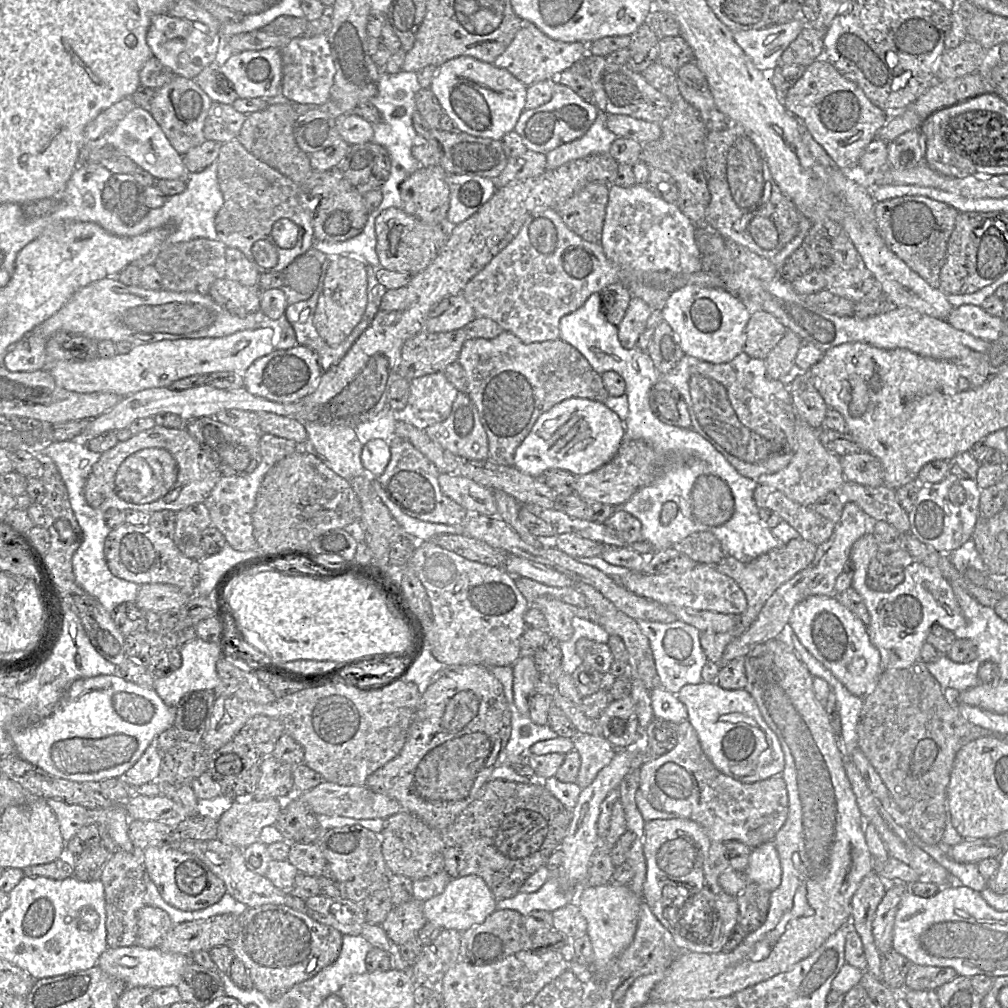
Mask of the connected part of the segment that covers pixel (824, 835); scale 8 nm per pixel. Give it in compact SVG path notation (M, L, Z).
M783 631L779 638L770 639L752 649L744 657L744 666L746 671L747 683L745 689L752 695L755 699L760 713L769 726L769 728L776 734L782 752L784 756L784 769L782 771L782 778L785 782L787 794L788 794L788 814L787 818L777 832L776 836L772 840L781 864L781 883L780 885L770 892L769 899L769 910L765 922L755 931L748 933L744 940L732 951L730 952L718 952L718 953L697 953L697 952L683 952L666 970L665 975L662 980L660 980L651 990L649 997L652 1002L676 1002L684 1000L705 1000L705 999L715 999L726 996L734 996L737 992L753 986L759 982L768 980L775 975L789 971L798 962L808 957L817 948L819 948L829 936L835 933L843 925L851 921L851 903L852 898L857 891L862 879L869 873L875 871L881 879L887 883L902 882L907 884L912 884L919 881L919 875L911 867L905 863L895 859L894 857L889 857L886 862L879 862L875 860L867 846L866 837L864 834L864 818L860 813L858 808L855 795L852 791L850 782L847 778L842 755L837 747L836 733L834 732L824 704L816 697L813 688L813 676L803 664L796 653L792 652L788 645L784 642Z

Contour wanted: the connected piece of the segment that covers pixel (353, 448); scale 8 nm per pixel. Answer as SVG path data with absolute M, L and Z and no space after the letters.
M304 422L307 441L301 449L316 455L332 471L347 480L367 474L361 462L363 444L353 428Z

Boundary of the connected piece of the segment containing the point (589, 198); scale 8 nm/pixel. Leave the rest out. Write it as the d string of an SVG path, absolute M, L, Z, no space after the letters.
M588 183L556 209L565 225L587 242L600 243L610 185Z

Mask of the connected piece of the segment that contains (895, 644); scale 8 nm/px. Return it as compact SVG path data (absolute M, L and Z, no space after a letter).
M871 532L863 535L852 546L850 559L855 566L853 588L863 599L870 616L868 635L881 658L883 672L903 669L920 661L920 652L930 628L938 624L952 632L966 624L951 584L936 569L914 561L904 568L904 580L891 592L872 590L868 587L867 573L871 560L879 553L876 539Z

